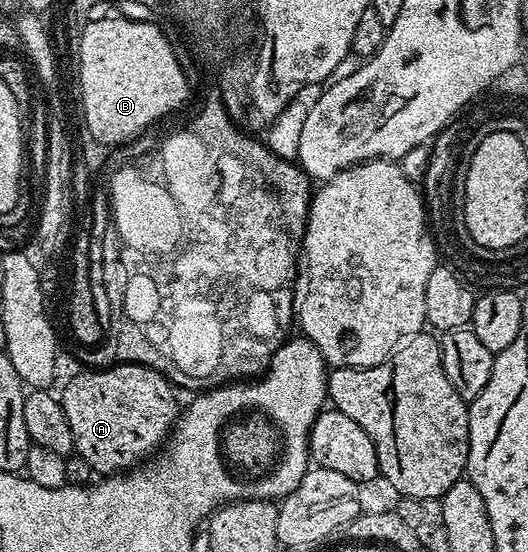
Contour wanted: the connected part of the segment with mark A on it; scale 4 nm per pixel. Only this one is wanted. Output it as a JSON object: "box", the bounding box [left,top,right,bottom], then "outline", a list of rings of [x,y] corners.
{"box":[61,362,181,476],"outline":[[[123,362],[122,364],[114,364],[107,369],[97,370],[88,368],[84,374],[79,374],[76,378],[71,378],[67,382],[67,387],[61,393],[61,403],[65,414],[65,420],[68,421],[69,431],[72,432],[74,453],[83,457],[86,463],[90,464],[95,472],[103,476],[114,476],[130,471],[132,468],[138,467],[140,464],[148,461],[166,443],[180,413],[181,402],[175,399],[176,387],[172,385],[168,377],[163,375],[161,371],[155,370],[153,367],[142,366],[136,362]]]}

